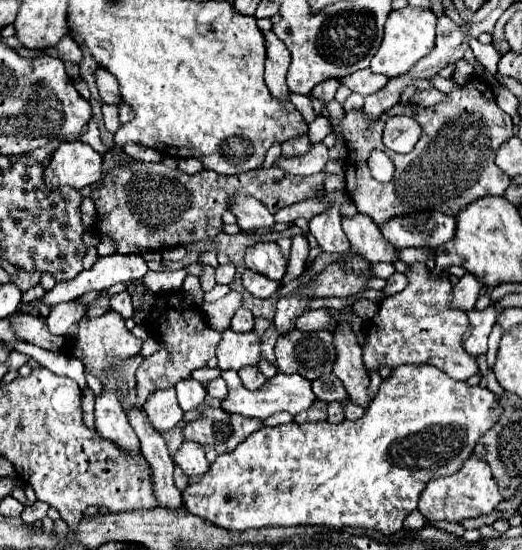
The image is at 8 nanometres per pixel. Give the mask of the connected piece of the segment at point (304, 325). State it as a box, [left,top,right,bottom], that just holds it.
[295,310,329,332]

